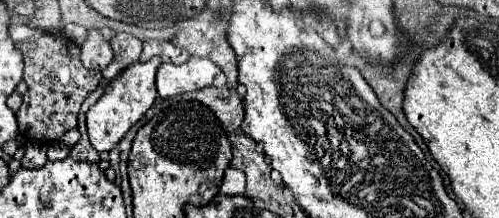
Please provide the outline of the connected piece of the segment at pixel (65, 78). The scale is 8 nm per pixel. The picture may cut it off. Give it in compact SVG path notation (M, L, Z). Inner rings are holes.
M43 33L35 35L29 41L23 41L17 45L19 51L25 57L25 69L23 69L23 81L27 83L27 93L23 95L23 105L17 113L17 125L21 135L27 141L33 143L55 143L59 137L63 137L69 129L77 127L77 115L81 109L81 103L87 99L87 95L97 89L101 81L99 71L85 69L79 59L79 45L67 39L63 33Z

